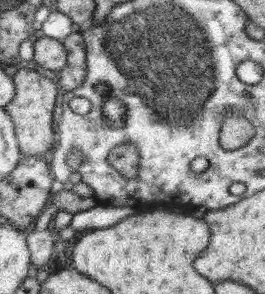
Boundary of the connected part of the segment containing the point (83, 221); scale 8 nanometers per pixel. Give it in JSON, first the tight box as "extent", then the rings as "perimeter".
{"extent":[70,206,135,232],"perimeter":[[[101,206],[93,207],[75,214],[70,222],[70,227],[77,232],[87,232],[95,228],[107,228],[123,218],[131,216],[135,210],[129,206]]]}

